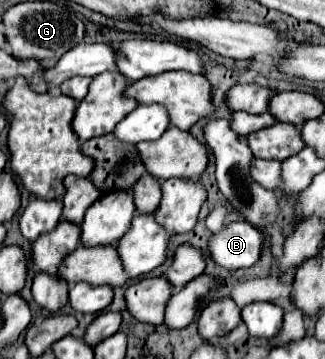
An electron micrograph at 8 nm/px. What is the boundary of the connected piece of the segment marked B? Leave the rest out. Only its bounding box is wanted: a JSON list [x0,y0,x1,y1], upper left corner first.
[207,221,263,269]

